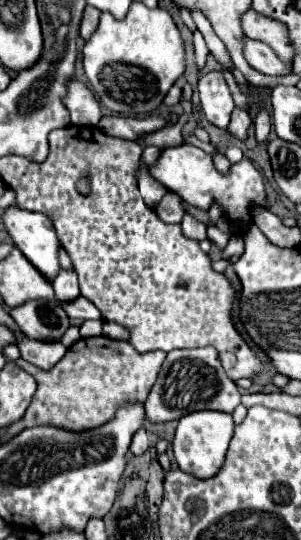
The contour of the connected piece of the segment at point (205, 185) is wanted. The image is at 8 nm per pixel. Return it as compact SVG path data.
M182 143L180 147L164 149L162 157L158 159L158 165L150 167L150 173L170 191L176 191L188 205L208 209L212 205L212 201L218 199L220 205L224 207L224 215L228 219L232 219L232 223L236 225L236 235L242 235L242 231L250 223L252 201L258 201L264 205L264 199L266 199L262 175L256 171L256 167L252 165L250 159L242 159L240 163L232 165L228 175L220 175L212 163L212 155L204 153L202 149L198 149L190 143Z

